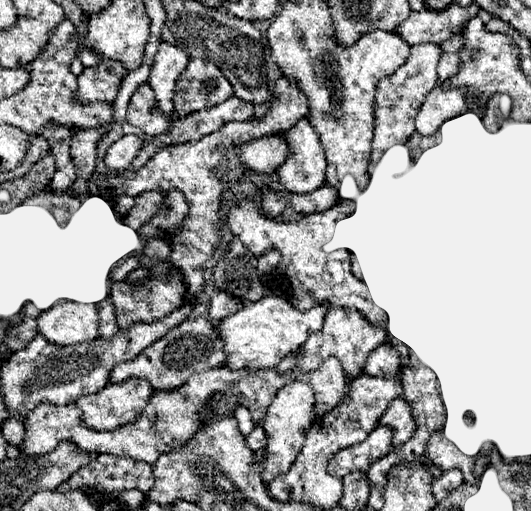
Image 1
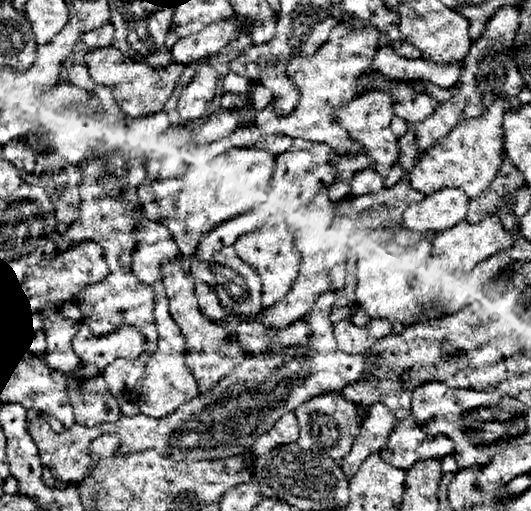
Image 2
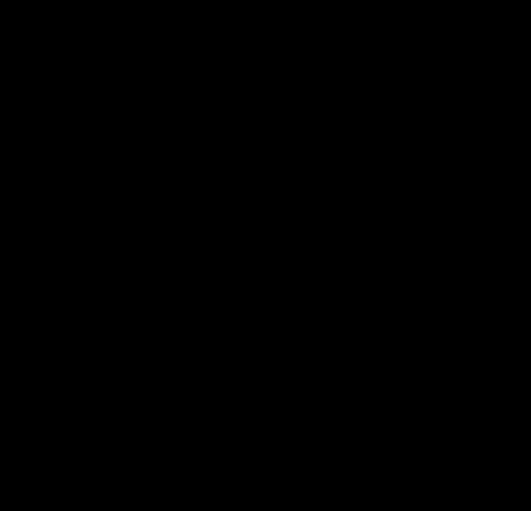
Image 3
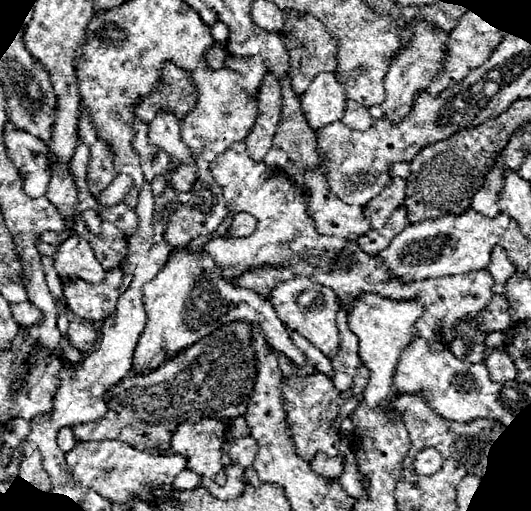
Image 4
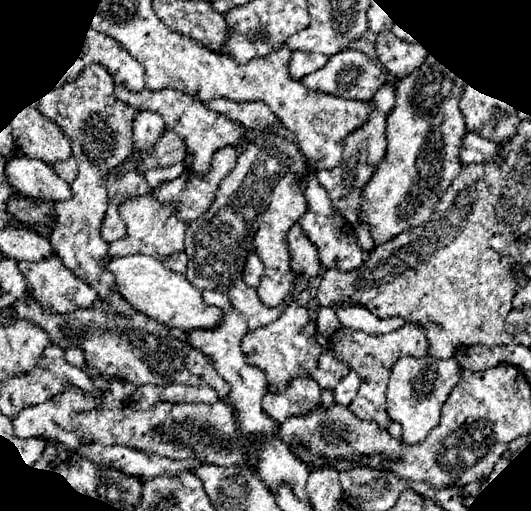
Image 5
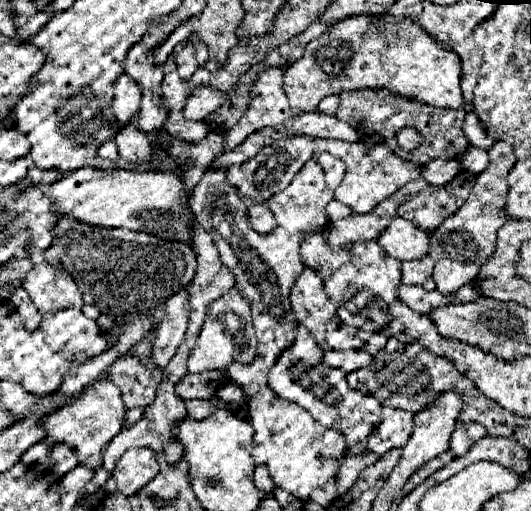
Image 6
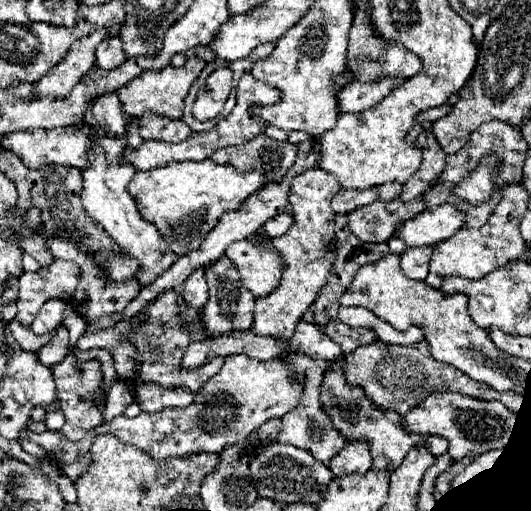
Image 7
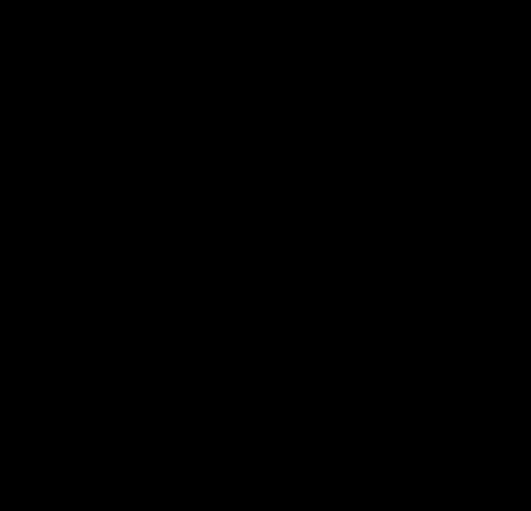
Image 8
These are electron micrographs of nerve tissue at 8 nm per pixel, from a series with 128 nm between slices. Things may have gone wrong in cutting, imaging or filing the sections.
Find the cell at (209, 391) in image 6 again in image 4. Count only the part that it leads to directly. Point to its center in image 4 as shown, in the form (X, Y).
(346, 363)

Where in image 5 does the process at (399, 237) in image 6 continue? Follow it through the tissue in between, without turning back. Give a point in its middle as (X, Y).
(32, 177)

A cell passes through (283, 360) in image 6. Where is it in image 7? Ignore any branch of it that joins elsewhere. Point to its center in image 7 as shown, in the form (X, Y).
(352, 414)

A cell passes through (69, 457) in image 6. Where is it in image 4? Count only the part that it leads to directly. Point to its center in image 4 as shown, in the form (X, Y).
(323, 508)

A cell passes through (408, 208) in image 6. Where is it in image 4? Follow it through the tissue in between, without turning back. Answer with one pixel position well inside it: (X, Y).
(313, 51)

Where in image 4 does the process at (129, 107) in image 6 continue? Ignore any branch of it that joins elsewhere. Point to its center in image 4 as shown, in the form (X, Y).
(26, 313)

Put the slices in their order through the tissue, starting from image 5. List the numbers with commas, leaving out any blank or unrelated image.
5, 1, 2, 7, 4, 6

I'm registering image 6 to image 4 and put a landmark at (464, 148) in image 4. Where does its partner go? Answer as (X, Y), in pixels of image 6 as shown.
(440, 380)

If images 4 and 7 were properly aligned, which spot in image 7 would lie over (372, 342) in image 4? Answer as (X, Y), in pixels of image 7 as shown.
(226, 390)

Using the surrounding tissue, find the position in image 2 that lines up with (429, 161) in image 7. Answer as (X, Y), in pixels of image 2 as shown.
(421, 157)

